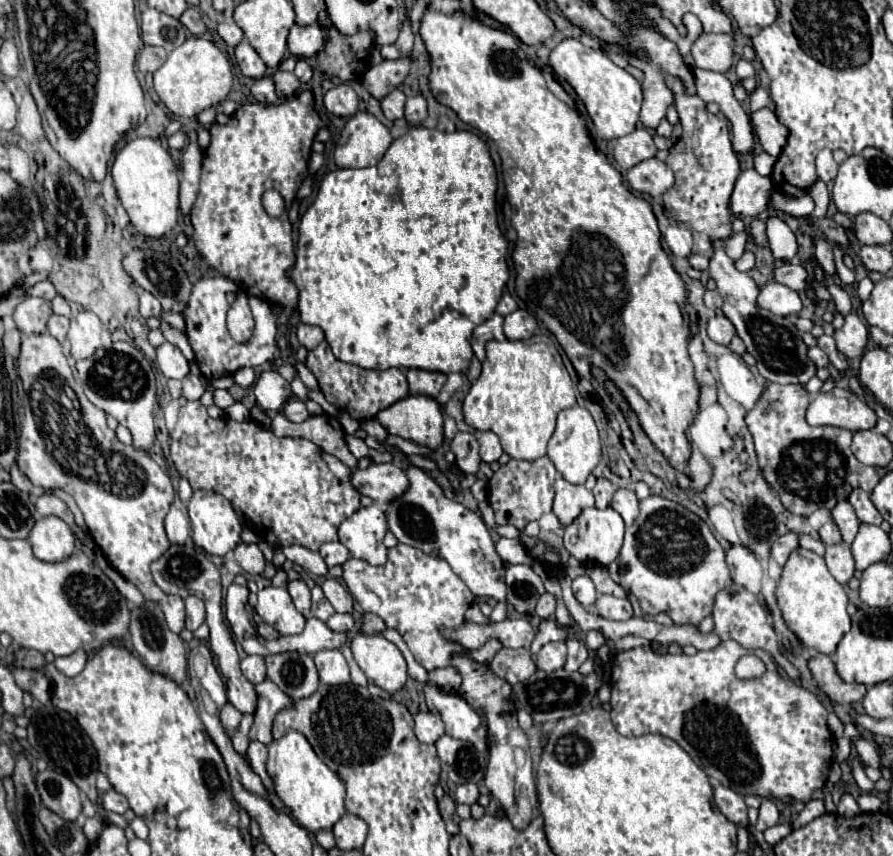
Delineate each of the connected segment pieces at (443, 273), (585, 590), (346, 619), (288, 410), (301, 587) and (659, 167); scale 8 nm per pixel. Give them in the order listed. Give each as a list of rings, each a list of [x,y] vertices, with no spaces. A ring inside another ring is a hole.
[[[412,127],[406,135],[392,141],[384,157],[378,161],[378,167],[366,169],[336,169],[328,173],[318,189],[314,203],[302,215],[298,227],[296,243],[296,263],[294,269],[288,269],[288,277],[298,289],[298,315],[300,323],[318,325],[336,359],[364,367],[364,369],[424,369],[440,373],[464,373],[474,356],[470,339],[476,325],[484,323],[496,309],[502,289],[508,281],[508,263],[506,263],[508,243],[498,229],[496,221],[496,169],[490,159],[486,143],[472,131],[454,131],[442,133],[438,129]]]
[[[588,575],[576,577],[574,583],[572,583],[572,591],[574,591],[576,599],[578,599],[584,607],[594,605],[594,601],[596,601],[596,587],[594,587],[594,583],[592,583],[592,579],[590,579]]]
[[[334,613],[326,625],[332,629],[332,631],[344,631],[344,633],[350,633],[350,613]]]
[[[290,399],[286,405],[284,405],[284,415],[294,421],[294,423],[302,423],[310,417],[310,413],[306,411],[306,405],[298,399]]]
[[[294,579],[294,581],[288,581],[286,591],[290,593],[296,609],[304,617],[308,617],[310,615],[310,589],[308,589],[308,585],[302,579]]]
[[[652,157],[652,159],[646,159],[638,165],[634,165],[628,171],[628,183],[632,189],[636,189],[640,193],[658,197],[658,195],[664,195],[674,185],[674,175],[666,167],[666,163]]]

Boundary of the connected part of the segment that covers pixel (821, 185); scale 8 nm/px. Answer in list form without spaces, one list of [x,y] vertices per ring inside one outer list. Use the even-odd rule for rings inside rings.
[[[818,179],[818,181],[810,187],[808,193],[812,195],[812,199],[814,199],[814,203],[816,203],[816,207],[814,207],[814,211],[812,211],[810,217],[812,217],[812,219],[822,219],[822,217],[826,215],[831,202],[831,195],[826,183]]]

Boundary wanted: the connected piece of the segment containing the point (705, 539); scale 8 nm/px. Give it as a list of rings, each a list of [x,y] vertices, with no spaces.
[[[658,495],[640,501],[640,515],[626,527],[620,557],[608,571],[618,585],[636,595],[646,615],[668,613],[678,625],[698,625],[710,615],[714,595],[730,579],[726,553],[710,527],[686,507]]]

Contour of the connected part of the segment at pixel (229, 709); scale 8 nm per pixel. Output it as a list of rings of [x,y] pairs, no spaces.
[[[226,703],[220,709],[220,723],[228,735],[234,735],[238,731],[240,721],[242,721],[242,715],[240,711],[236,711],[236,707],[232,707],[232,703]]]

